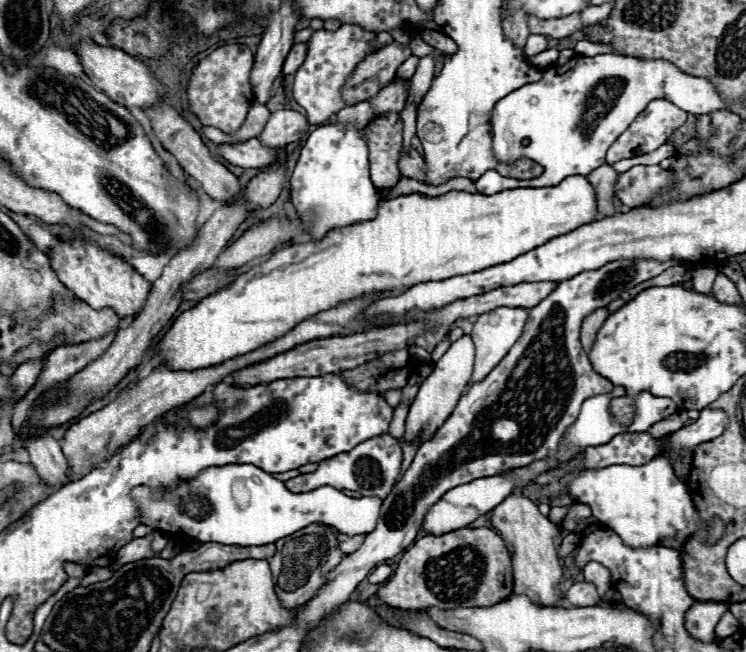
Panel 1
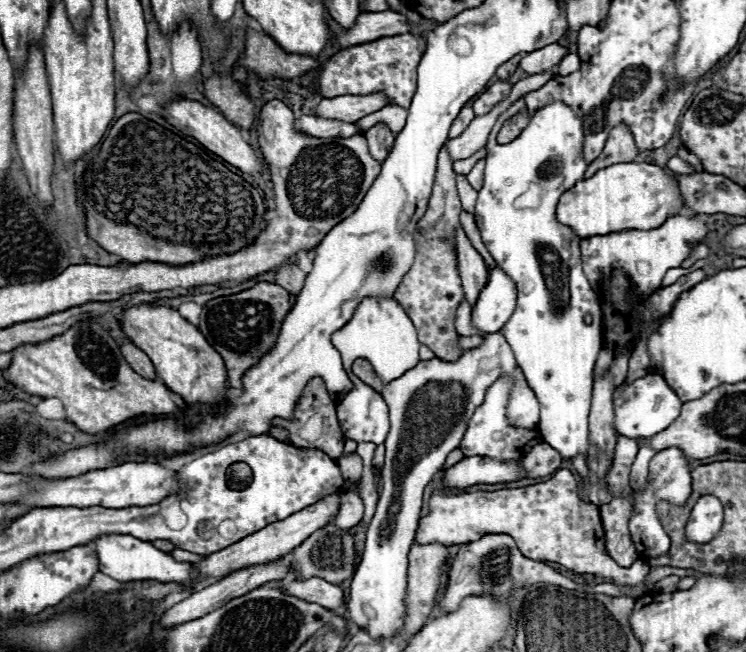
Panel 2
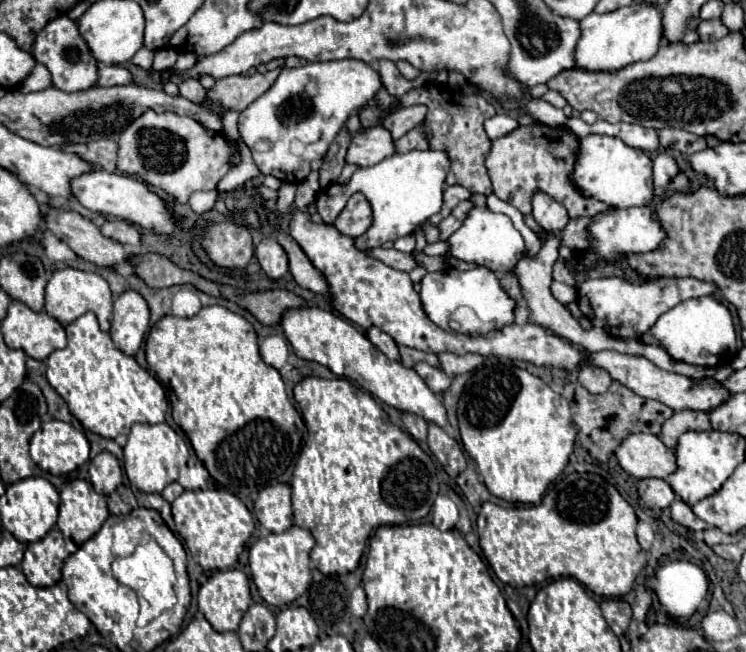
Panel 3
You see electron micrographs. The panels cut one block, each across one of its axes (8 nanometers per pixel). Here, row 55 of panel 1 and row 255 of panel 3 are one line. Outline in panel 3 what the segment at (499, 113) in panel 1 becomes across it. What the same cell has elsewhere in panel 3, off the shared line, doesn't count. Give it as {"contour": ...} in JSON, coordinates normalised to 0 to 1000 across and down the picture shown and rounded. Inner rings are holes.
{"contour":[[[869,316],[823,322],[818,328],[796,331],[794,337],[796,337],[796,344],[788,353],[796,365],[796,377],[791,383],[796,383],[807,399],[823,399],[823,396],[828,396],[834,390],[845,390],[845,387],[879,383],[890,365],[890,356],[887,356],[885,344],[877,337],[877,325]]]}

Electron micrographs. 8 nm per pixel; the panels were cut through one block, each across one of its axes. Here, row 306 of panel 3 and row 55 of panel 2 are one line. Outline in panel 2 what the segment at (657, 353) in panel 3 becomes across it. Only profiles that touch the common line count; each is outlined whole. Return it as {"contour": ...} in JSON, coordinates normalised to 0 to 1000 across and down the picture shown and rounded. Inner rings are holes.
{"contour":[[[740,67],[740,71],[729,71],[724,77],[716,77],[710,83],[705,83],[697,95],[697,104],[708,113],[727,113],[732,107],[740,107],[743,101],[751,98],[751,92],[761,83],[761,77],[751,67]]]}

